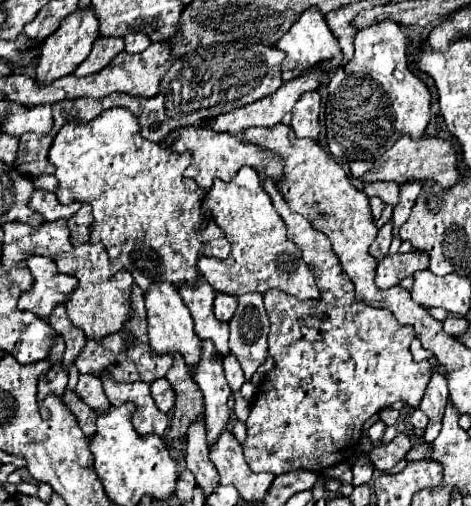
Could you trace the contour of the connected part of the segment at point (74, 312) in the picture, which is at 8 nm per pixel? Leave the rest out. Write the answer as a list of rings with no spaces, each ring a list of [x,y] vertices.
[[[74,243],[74,249],[66,255],[60,255],[56,259],[58,271],[62,273],[70,273],[78,279],[78,287],[76,291],[70,293],[68,301],[66,301],[66,309],[68,309],[68,319],[80,327],[86,337],[94,337],[94,339],[102,339],[108,333],[120,331],[122,323],[130,317],[130,273],[126,271],[126,281],[122,281],[122,271],[118,273],[110,273],[110,261],[108,261],[108,253],[106,249],[96,243]]]

